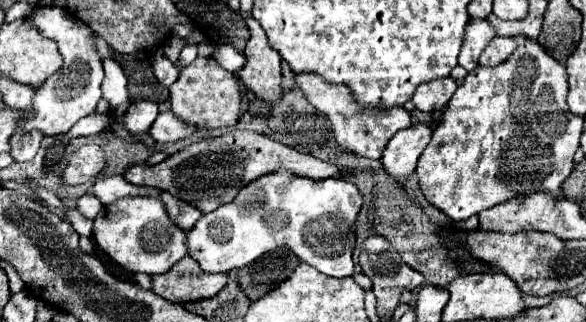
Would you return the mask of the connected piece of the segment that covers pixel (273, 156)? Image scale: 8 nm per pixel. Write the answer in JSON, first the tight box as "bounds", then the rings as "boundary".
{"bounds":[122,130,340,212],"boundary":[[[232,130],[224,136],[190,144],[188,148],[168,156],[160,164],[132,164],[124,170],[122,176],[130,184],[158,186],[160,190],[170,192],[172,196],[194,204],[202,212],[212,212],[218,206],[232,202],[238,190],[244,188],[252,178],[278,170],[280,166],[312,180],[340,176],[340,168],[336,164],[322,162],[310,154],[302,154],[298,150],[292,150],[290,146],[284,146],[268,136],[260,136],[250,130]]]}

